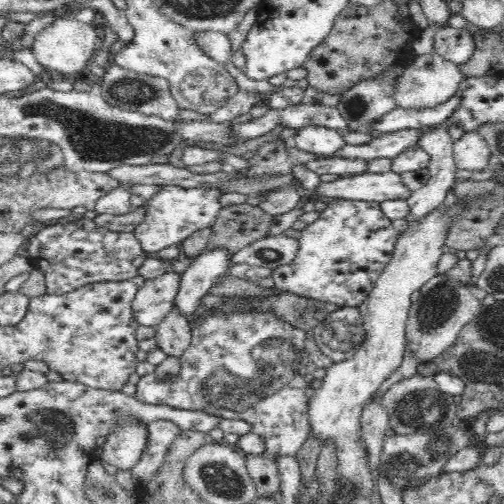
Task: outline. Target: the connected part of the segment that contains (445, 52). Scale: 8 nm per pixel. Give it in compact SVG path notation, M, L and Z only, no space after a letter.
M452 26L440 27L433 37L432 52L458 65L472 56L474 37L468 29L458 30Z

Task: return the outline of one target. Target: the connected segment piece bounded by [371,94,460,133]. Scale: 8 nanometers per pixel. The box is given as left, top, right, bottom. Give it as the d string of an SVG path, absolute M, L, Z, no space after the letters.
M457 94L449 101L439 104L431 109L402 109L395 107L388 114L385 114L377 123L371 126L372 130L380 130L384 133L392 133L404 129L418 129L440 124L452 116L458 108L460 96Z

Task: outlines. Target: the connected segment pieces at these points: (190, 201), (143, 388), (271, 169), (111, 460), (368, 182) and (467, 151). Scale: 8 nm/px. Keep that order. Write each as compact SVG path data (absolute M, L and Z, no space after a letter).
M164 187L164 190L148 200L146 218L133 231L142 244L143 251L148 253L159 252L182 243L202 229L213 228L217 214L223 208L219 203L220 196L220 190L211 190L210 188Z
M244 306L242 311L230 314L212 313L210 318L206 316L203 322L197 324L190 346L179 358L181 369L178 378L164 383L158 381L154 373L141 376L135 395L146 404L162 404L182 410L204 411L224 419L245 420L253 432L264 439L265 458L292 457L304 446L310 433L310 398L306 395L306 388L315 379L316 366L304 347L307 335L292 324L275 318L274 312L248 314Z
M267 141L258 149L257 155L250 161L252 170L246 177L257 175L291 174L294 162L307 164L314 160L314 155L304 152L298 147L286 147L280 141Z
M130 423L124 425L115 431L112 431L103 445L104 454L100 459L102 462L106 462L120 470L131 470L136 465L136 462L140 460L144 453L144 448L148 444L148 429L146 425L138 423Z
M394 172L385 174L366 173L354 177L342 177L334 182L324 182L307 195L340 200L362 200L365 202L385 202L386 200L408 199L411 192Z
M466 133L454 141L453 153L457 169L482 172L488 168L490 156L488 143L480 133Z

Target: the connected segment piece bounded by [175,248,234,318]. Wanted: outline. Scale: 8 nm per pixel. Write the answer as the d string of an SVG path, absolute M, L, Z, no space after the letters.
M224 248L206 250L195 258L181 274L179 293L175 304L185 318L200 312L200 300L208 294L217 278L223 276L234 260L234 254Z

